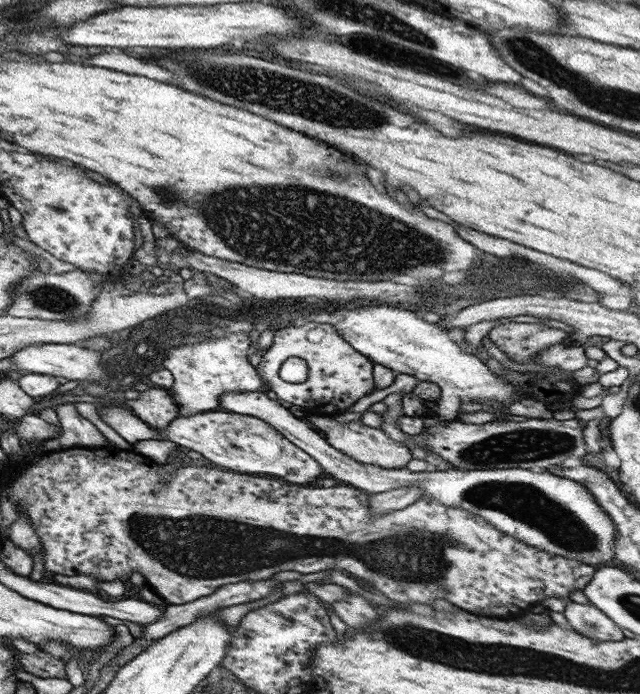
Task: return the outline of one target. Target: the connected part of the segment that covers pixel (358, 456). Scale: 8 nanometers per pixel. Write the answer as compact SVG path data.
M308 414L304 419L317 432L322 434L323 438L329 443L329 446L352 458L355 462L381 469L401 469L411 460L409 447L404 442L397 442L389 438L380 428L365 426L361 424L360 419L343 425L334 421L332 417L334 417L334 414Z

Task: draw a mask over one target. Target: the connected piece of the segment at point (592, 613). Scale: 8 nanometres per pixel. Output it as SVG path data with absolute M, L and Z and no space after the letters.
M571 601L564 607L562 614L569 628L577 634L591 638L595 642L619 642L624 638L621 629L595 606Z

